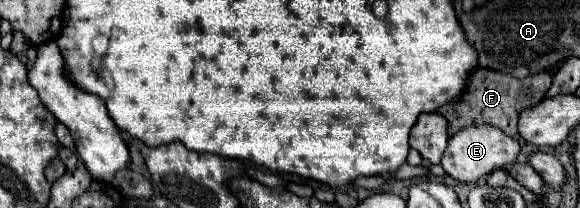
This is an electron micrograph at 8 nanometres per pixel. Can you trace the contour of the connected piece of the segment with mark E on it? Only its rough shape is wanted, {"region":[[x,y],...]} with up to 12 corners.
{"region":[[491,124],[449,138],[441,166],[475,182],[513,164],[519,142]]}

